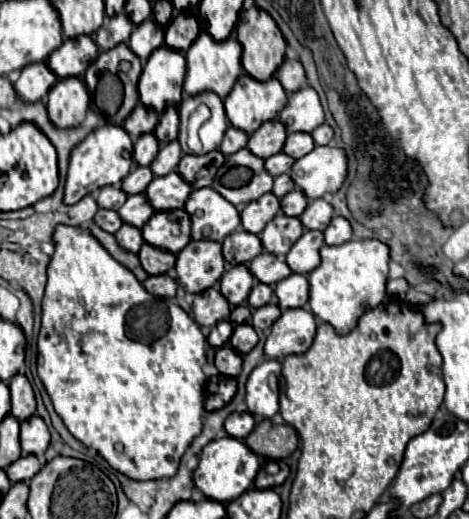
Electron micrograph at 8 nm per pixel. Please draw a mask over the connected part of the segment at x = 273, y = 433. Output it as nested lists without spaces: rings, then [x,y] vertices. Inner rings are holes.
[[[263,419],[245,439],[247,447],[267,459],[285,459],[289,457],[297,445],[299,445],[299,435],[297,431],[283,423],[283,425],[275,425],[269,419]]]

